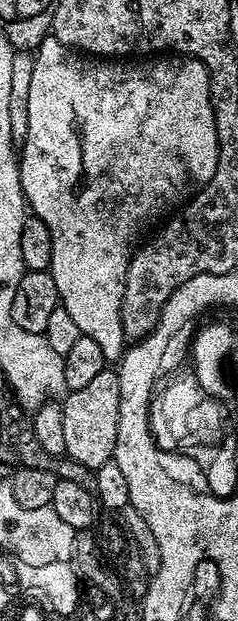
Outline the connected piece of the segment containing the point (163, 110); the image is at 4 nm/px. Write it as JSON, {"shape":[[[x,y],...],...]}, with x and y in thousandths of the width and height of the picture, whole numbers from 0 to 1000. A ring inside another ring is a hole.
{"shape":[[[197,60],[139,84],[139,90],[143,129],[134,138],[118,142],[118,221],[101,232],[109,250],[101,243],[101,254],[84,262],[109,324],[122,338],[168,356],[185,356],[185,362],[202,362],[218,375],[218,420],[206,440],[235,452],[252,493],[286,498],[286,506],[303,510],[303,517],[319,517],[345,539],[387,543],[387,549],[403,549],[403,556],[437,562],[437,575],[450,581],[496,581],[508,580],[513,567],[538,557],[538,548],[513,528],[513,480],[529,441],[546,417],[563,412],[571,393],[601,383],[597,372],[626,374],[668,354],[811,320],[836,304],[874,298],[874,291],[891,291],[891,279],[908,279],[916,271],[908,188],[882,155],[874,111],[840,97],[811,92],[664,92],[643,98],[597,100],[466,98],[445,92],[349,92],[340,87],[298,85],[252,64],[223,60]]]}

